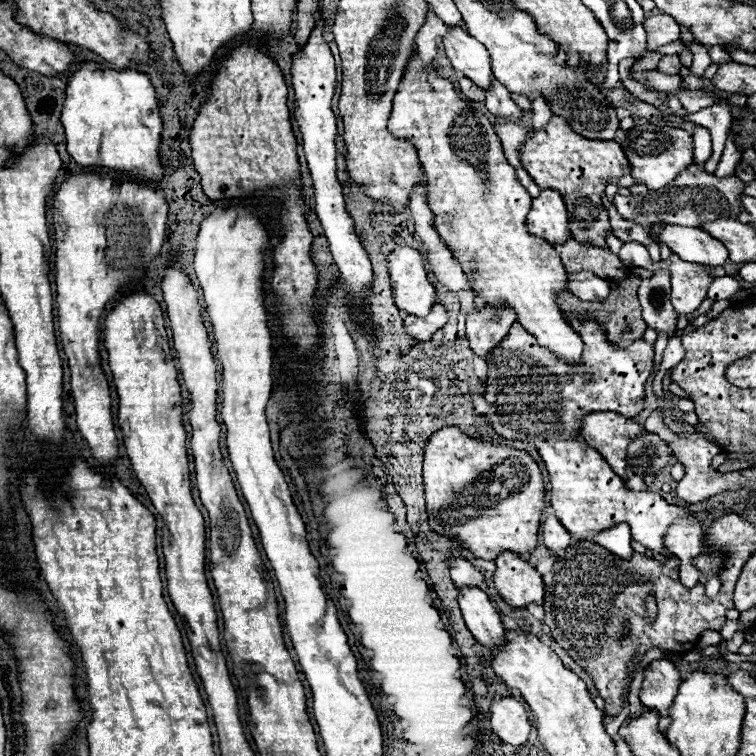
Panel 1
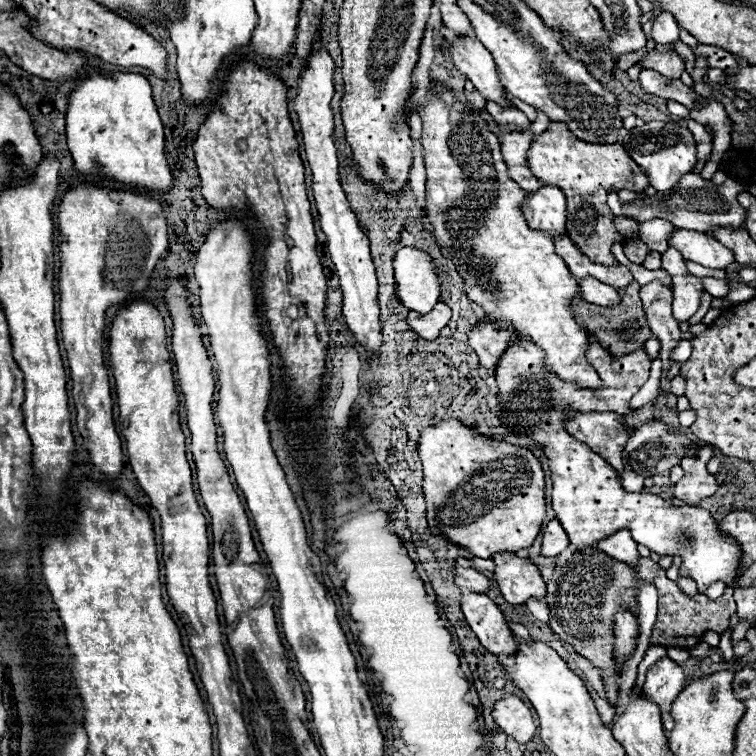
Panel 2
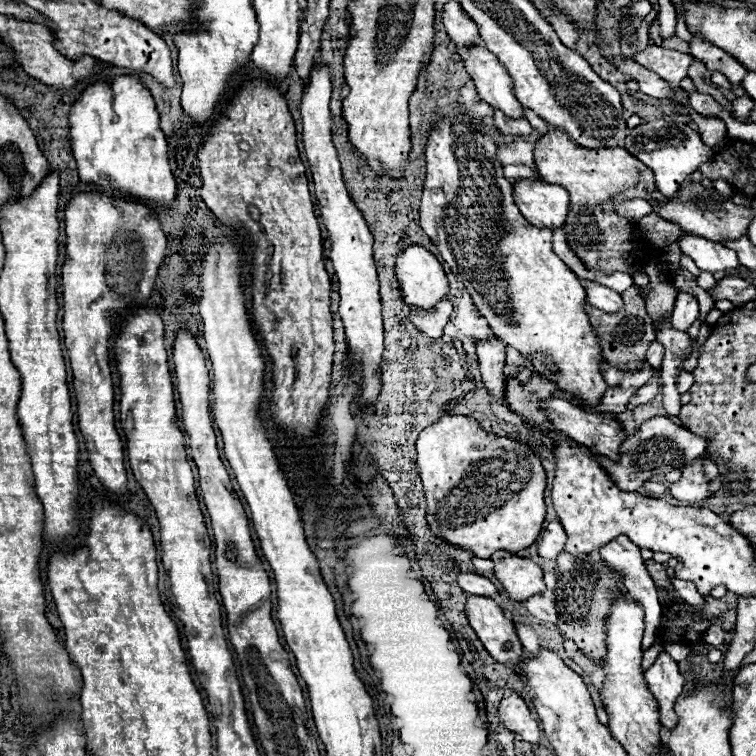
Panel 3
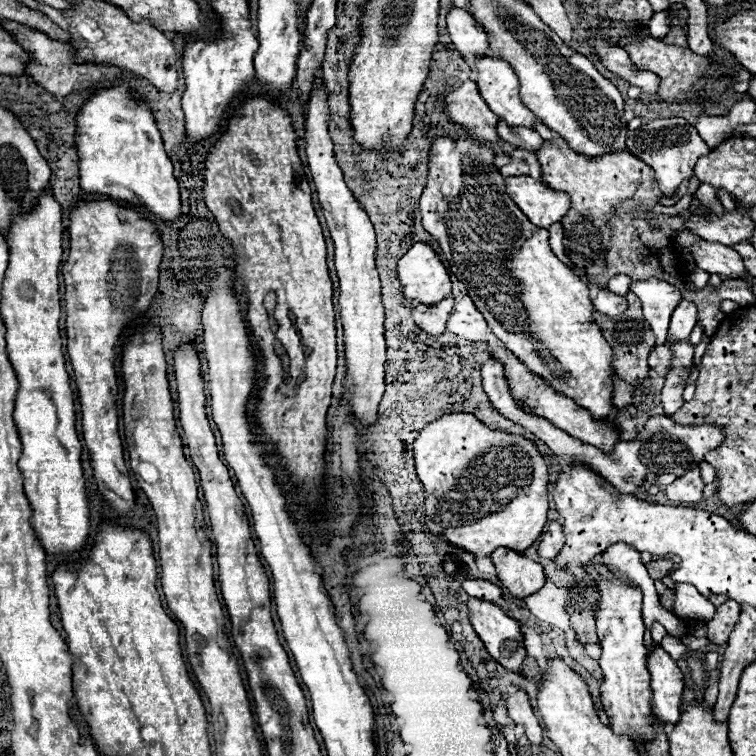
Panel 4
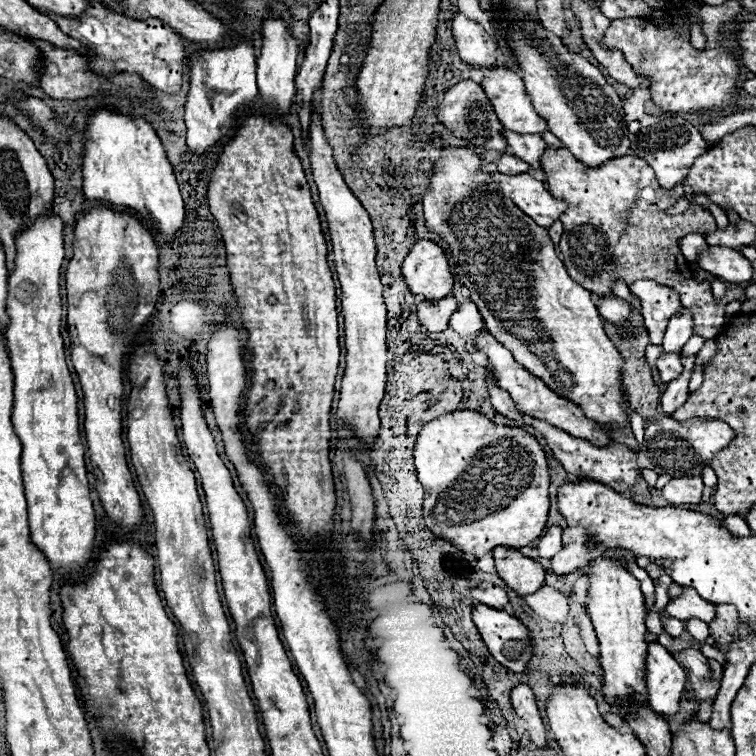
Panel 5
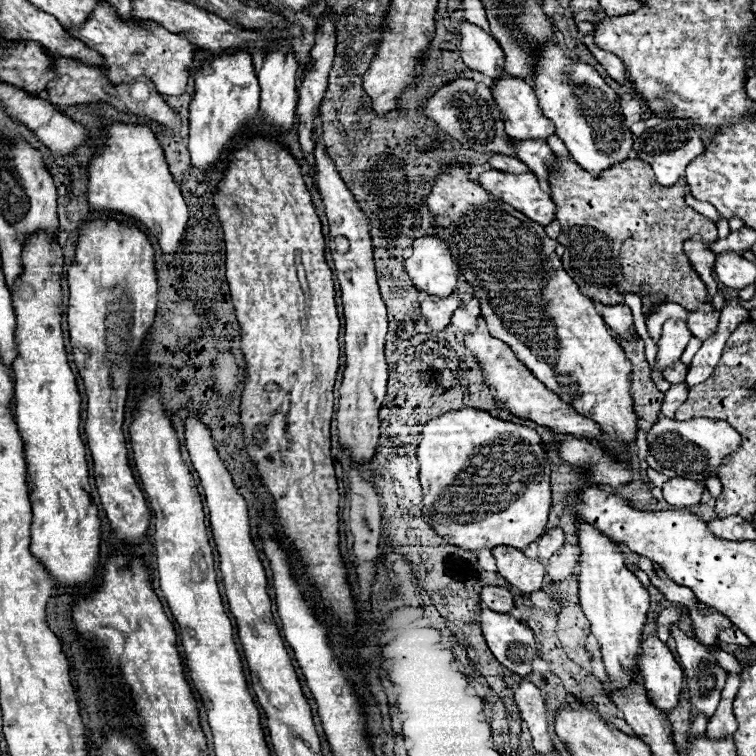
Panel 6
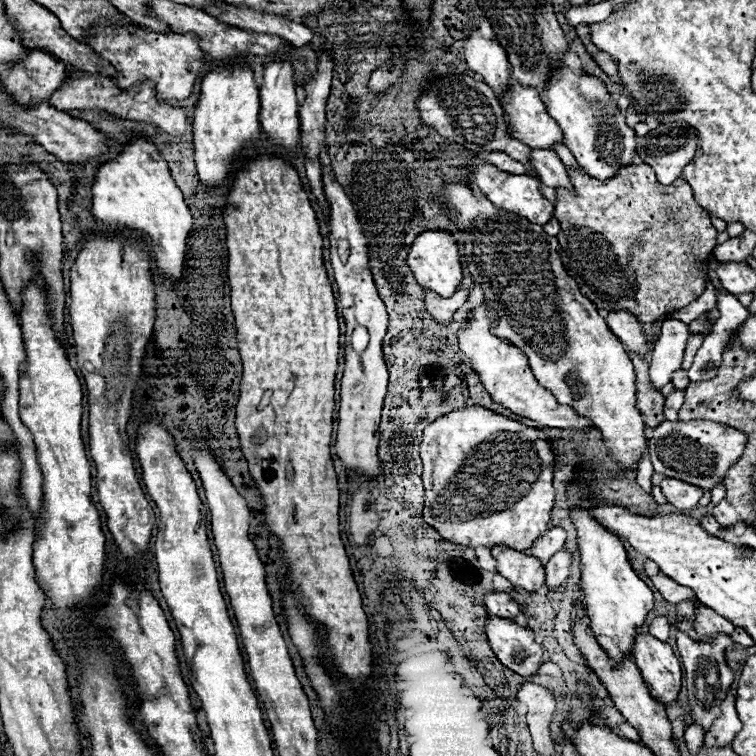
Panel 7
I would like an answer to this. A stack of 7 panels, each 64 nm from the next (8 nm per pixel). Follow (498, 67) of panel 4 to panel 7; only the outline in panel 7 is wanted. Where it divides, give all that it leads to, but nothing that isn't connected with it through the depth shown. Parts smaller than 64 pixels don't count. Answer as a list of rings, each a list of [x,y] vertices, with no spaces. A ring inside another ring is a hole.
[[[514,84],[502,96],[502,104],[506,108],[506,122],[512,138],[540,150],[552,150],[556,144],[564,144],[562,130],[556,120],[548,116],[536,88]]]

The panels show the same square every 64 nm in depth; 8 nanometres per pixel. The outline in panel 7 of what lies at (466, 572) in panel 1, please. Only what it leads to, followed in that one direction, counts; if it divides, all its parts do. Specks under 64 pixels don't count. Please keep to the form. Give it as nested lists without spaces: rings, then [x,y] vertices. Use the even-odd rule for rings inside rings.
[[[490,592],[486,596],[486,608],[492,616],[506,618],[506,620],[514,620],[520,614],[518,604],[512,600],[510,594],[504,594],[504,592]]]

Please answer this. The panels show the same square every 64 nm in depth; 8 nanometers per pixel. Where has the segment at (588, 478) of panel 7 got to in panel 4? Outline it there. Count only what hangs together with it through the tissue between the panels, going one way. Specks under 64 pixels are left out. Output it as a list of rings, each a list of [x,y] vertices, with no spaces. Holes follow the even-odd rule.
[[[612,574],[612,580],[598,580],[598,602],[594,608],[596,614],[596,632],[602,646],[600,668],[604,672],[604,680],[600,686],[600,698],[606,714],[612,720],[612,730],[616,734],[632,736],[634,744],[642,746],[642,738],[654,736],[652,730],[652,692],[650,692],[650,676],[646,668],[648,648],[644,646],[644,620],[642,620],[642,592],[638,586],[620,580]]]

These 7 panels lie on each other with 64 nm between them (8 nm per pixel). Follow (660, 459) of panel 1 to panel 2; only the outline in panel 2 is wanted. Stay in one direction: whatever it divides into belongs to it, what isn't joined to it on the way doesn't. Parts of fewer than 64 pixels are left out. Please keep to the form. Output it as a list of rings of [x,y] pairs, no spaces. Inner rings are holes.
[[[648,420],[638,430],[632,432],[632,436],[622,452],[622,458],[624,458],[624,470],[620,474],[622,488],[626,492],[640,492],[644,488],[646,478],[668,472],[672,466],[678,466],[684,456],[694,456],[694,452],[698,452],[698,448],[700,448],[698,442],[694,442],[684,432],[674,430],[670,424],[666,424],[662,420]]]

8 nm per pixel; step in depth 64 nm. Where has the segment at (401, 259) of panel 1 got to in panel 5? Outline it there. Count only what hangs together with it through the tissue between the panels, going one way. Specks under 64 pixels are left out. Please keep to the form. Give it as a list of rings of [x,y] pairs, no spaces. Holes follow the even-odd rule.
[[[418,240],[404,258],[402,274],[412,294],[424,294],[426,300],[442,300],[450,296],[454,278],[444,250],[432,240]]]

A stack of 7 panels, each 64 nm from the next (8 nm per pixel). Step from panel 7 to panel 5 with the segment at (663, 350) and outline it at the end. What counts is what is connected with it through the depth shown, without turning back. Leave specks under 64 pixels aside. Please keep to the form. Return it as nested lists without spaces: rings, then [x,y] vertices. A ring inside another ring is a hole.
[[[682,308],[680,314],[672,316],[664,334],[664,354],[680,354],[682,346],[688,342],[688,338],[692,336],[692,316],[686,308]]]

